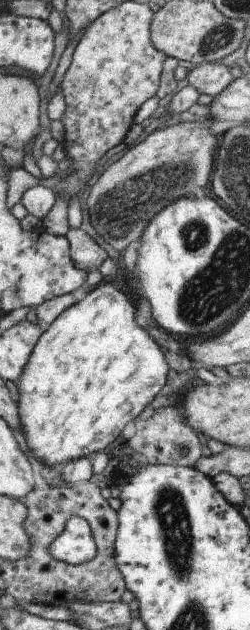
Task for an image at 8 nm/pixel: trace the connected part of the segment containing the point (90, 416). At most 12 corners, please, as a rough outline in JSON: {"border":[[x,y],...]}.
{"border":[[110,284],[39,336],[17,436],[48,468],[101,452],[167,365]]}

